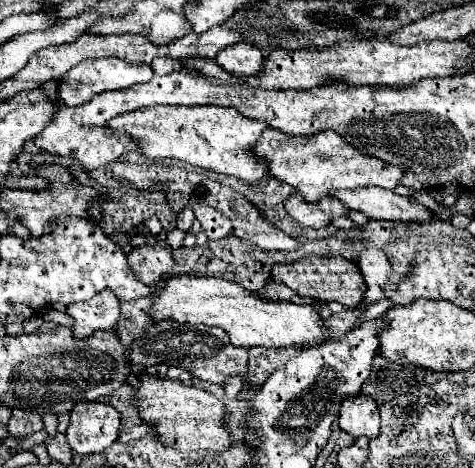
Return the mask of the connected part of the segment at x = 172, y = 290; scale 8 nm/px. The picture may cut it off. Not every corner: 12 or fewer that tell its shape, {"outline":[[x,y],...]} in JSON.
{"outline":[[213,276],[155,286],[153,320],[219,326],[233,346],[313,346],[313,306]]}

